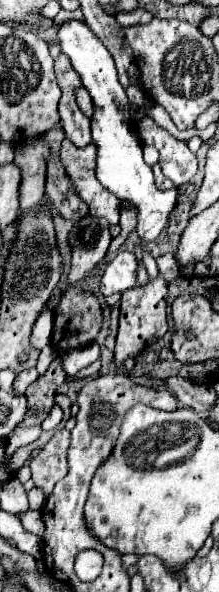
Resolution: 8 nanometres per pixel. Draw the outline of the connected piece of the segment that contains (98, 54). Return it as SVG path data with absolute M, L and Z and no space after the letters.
M71 20L61 26L59 46L63 54L69 56L73 70L79 74L83 88L89 92L93 100L95 112L91 116L91 132L93 132L93 144L97 146L95 176L111 194L137 206L139 210L137 234L143 242L153 242L165 228L169 214L175 208L177 190L161 192L155 188L151 166L147 166L143 160L141 150L143 144L137 138L135 124L131 124L129 100L117 80L113 56L103 46L103 42L89 30L89 26L79 20Z

